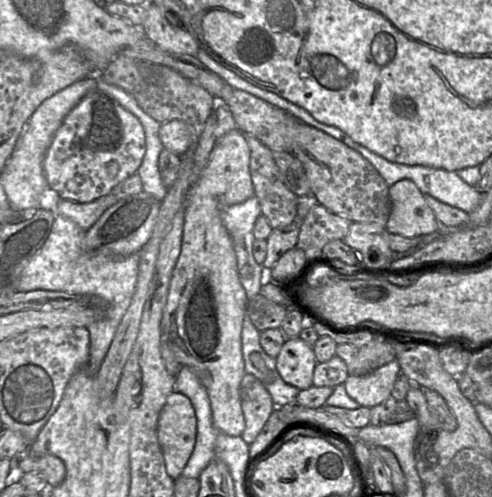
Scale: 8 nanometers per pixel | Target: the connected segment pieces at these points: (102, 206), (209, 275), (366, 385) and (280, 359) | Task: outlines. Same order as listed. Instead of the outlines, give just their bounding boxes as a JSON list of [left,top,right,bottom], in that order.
[[57,194,116,231],[160,128,254,436],[343,359,400,407],[276,337,317,390]]

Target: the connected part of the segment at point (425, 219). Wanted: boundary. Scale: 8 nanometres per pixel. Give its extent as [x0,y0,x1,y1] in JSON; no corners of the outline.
[386,179,439,237]

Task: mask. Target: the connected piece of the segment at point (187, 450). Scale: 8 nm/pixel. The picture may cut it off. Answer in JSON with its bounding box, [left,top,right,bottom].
[157,392,197,479]

